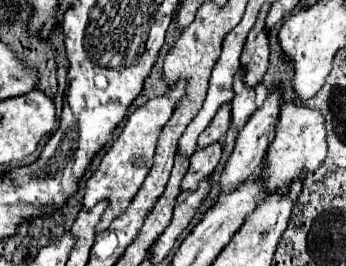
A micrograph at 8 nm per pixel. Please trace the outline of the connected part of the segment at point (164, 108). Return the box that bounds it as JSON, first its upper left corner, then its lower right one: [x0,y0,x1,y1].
[83,84,185,234]

